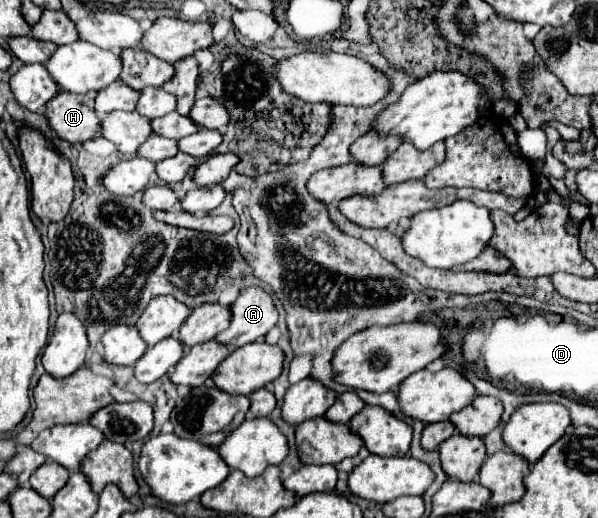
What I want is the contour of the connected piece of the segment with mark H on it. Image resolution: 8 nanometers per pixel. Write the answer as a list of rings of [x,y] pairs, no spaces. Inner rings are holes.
[[[58,92],[50,98],[44,110],[50,130],[72,144],[92,140],[100,130],[100,118],[94,112],[94,96],[96,92],[84,96]]]

